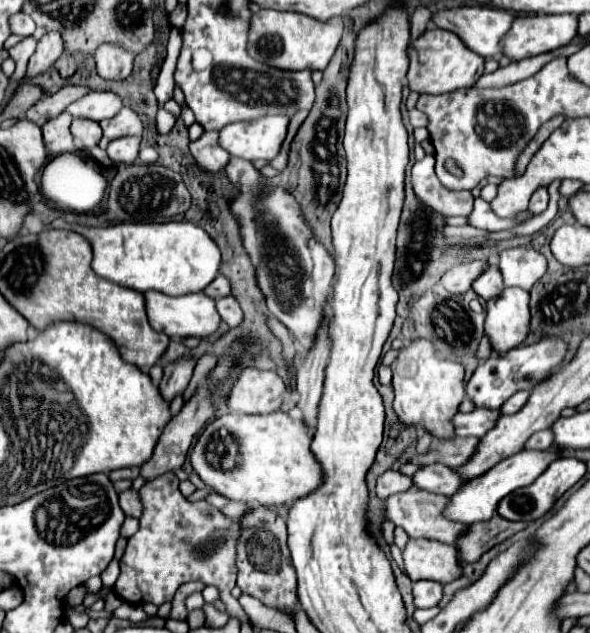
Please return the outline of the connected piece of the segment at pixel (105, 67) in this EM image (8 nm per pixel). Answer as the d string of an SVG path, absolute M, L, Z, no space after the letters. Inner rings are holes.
M100 46L94 60L98 76L104 80L126 80L134 68L134 56L118 46Z

